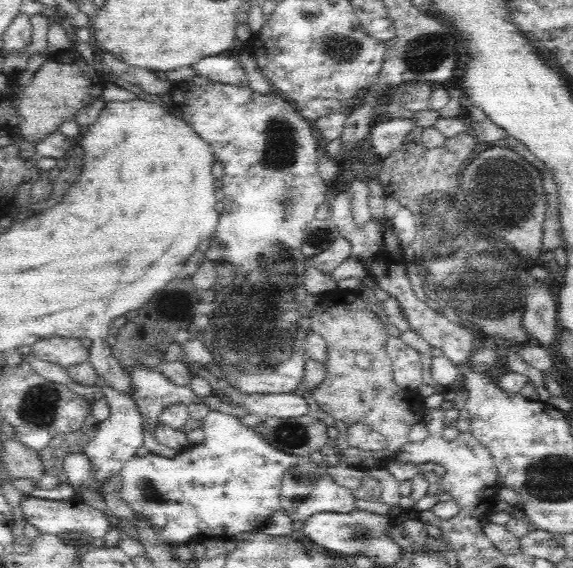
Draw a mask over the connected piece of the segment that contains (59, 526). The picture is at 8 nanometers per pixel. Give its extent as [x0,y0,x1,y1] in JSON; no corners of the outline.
[22,496,114,537]

